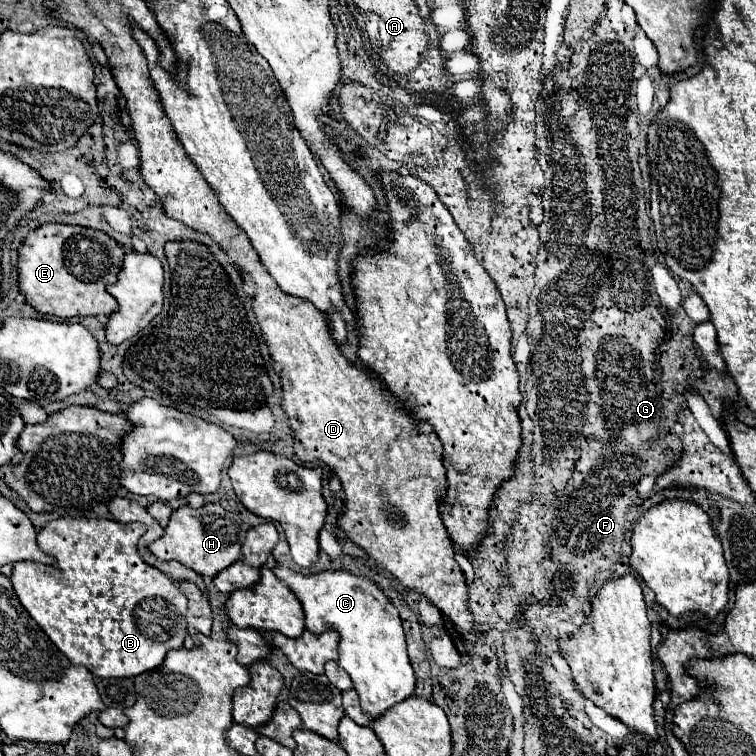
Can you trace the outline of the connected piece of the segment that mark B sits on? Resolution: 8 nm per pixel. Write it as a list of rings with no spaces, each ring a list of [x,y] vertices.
[[[60,517],[46,523],[38,533],[38,545],[56,559],[54,565],[18,561],[12,567],[12,587],[22,607],[52,639],[52,643],[74,663],[90,669],[92,675],[136,677],[162,665],[170,649],[180,649],[186,637],[186,597],[176,583],[142,561],[136,543],[146,533],[144,523],[118,523],[112,519]]]

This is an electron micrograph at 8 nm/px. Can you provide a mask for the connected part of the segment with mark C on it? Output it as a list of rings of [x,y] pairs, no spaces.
[[[276,563],[276,577],[290,585],[304,607],[306,629],[336,629],[340,633],[338,665],[352,677],[354,689],[360,695],[362,709],[370,719],[378,717],[396,701],[404,701],[414,693],[414,671],[408,661],[404,629],[398,609],[368,577],[350,571],[320,571],[302,575],[284,563]]]

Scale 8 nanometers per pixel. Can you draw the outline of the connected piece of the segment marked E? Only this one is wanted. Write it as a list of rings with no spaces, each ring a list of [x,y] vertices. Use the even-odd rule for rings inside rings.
[[[46,223],[32,229],[18,247],[16,267],[20,293],[40,315],[54,315],[60,319],[110,315],[118,309],[118,303],[106,293],[106,285],[116,281],[122,253],[122,245],[106,237],[106,233],[76,225]]]

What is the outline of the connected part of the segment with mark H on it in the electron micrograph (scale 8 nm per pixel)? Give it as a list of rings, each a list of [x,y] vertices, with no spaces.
[[[212,503],[202,505],[198,509],[184,505],[172,513],[170,523],[164,529],[164,535],[158,541],[150,543],[148,549],[160,561],[178,561],[194,569],[198,575],[214,577],[222,569],[242,559],[244,535],[246,535],[246,527],[242,525],[242,519],[236,513],[230,513],[224,507]]]

